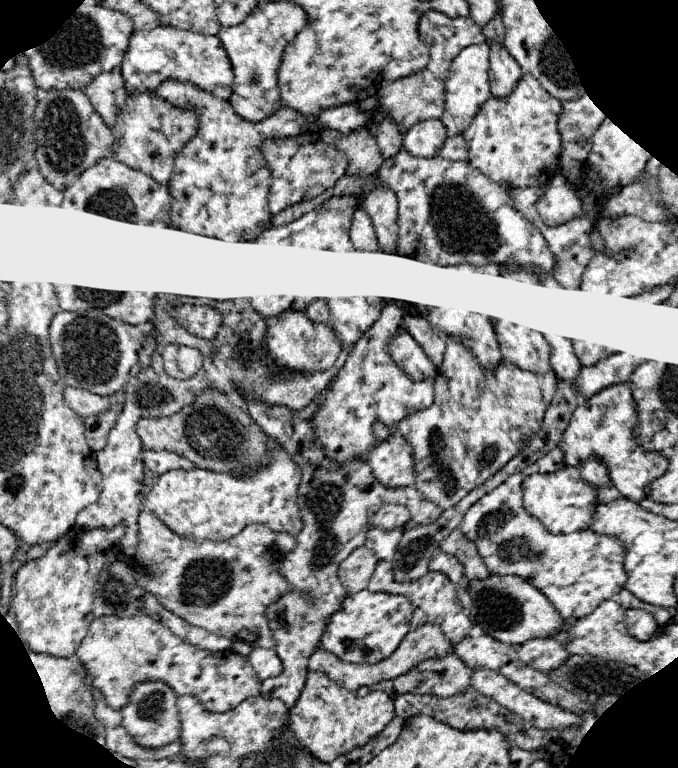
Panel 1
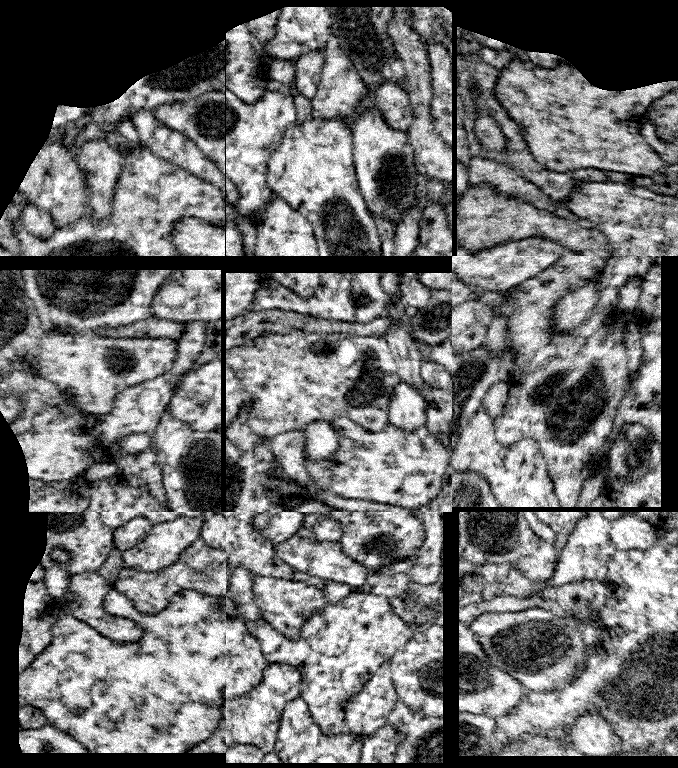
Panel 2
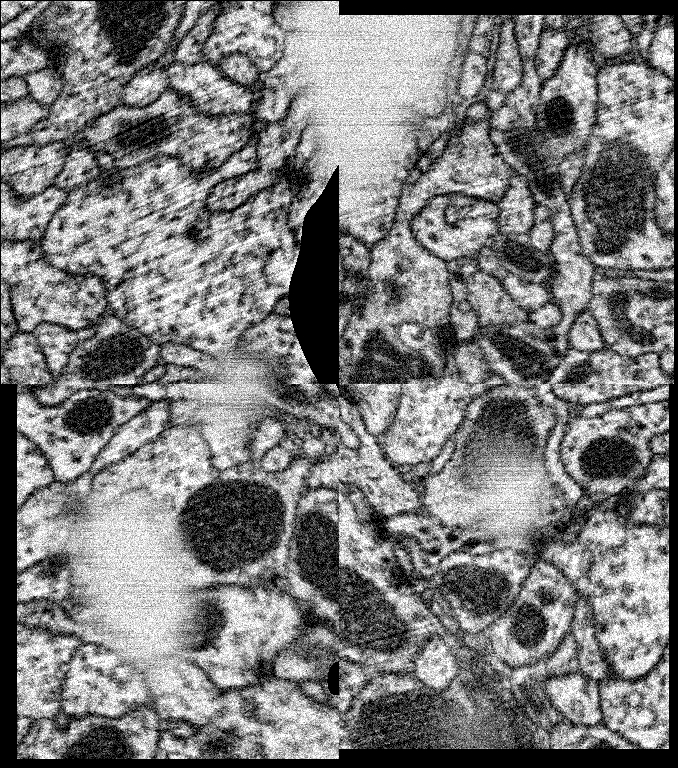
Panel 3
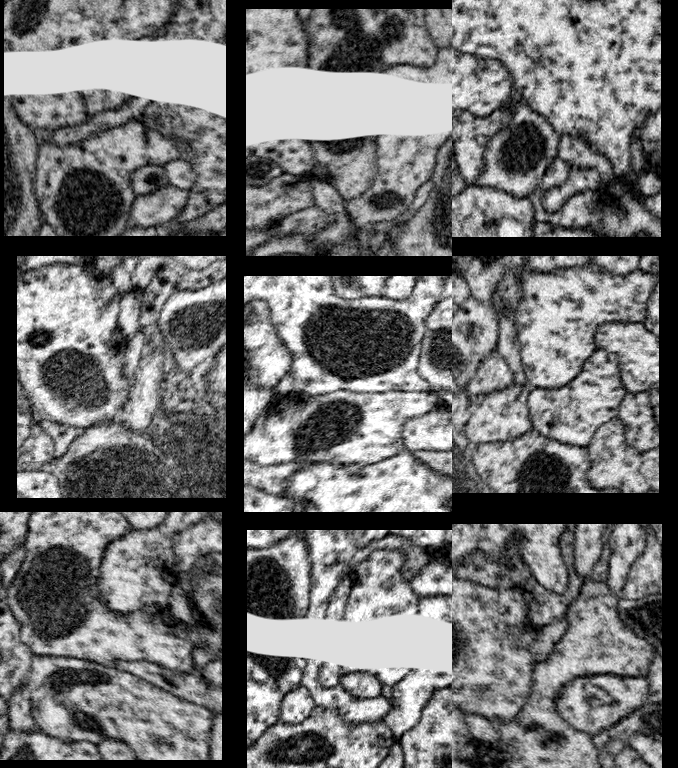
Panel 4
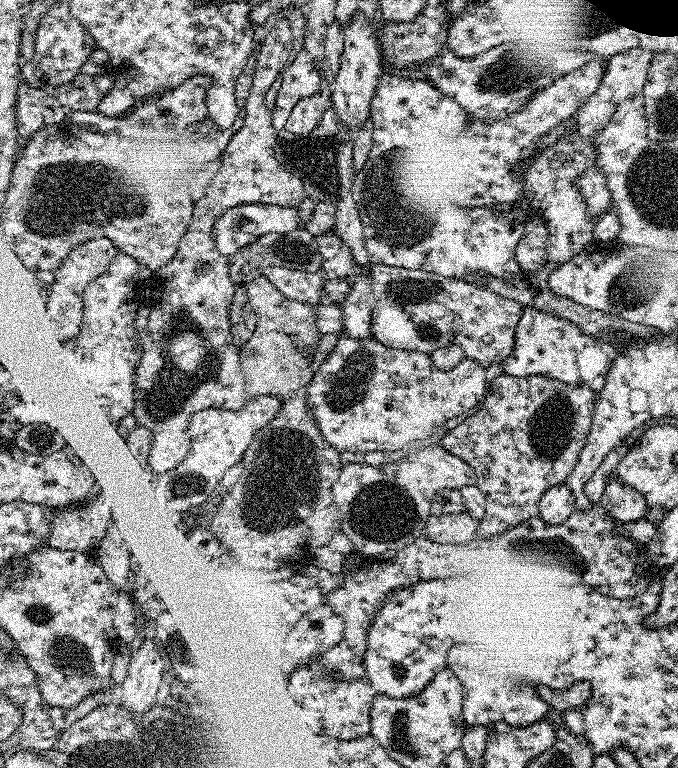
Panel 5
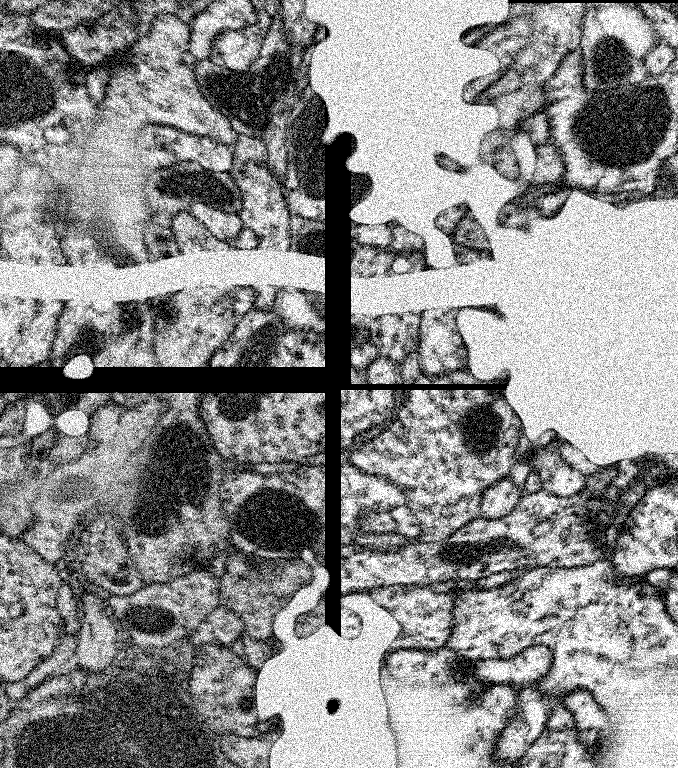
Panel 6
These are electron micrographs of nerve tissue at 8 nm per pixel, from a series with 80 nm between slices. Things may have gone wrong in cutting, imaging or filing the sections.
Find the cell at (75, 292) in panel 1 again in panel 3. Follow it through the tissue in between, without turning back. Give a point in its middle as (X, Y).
(544, 610)

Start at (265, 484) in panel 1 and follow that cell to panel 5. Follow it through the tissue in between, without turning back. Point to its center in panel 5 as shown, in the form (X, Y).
(217, 437)

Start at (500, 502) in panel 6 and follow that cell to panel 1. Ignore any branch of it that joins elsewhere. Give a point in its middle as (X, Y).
(427, 138)

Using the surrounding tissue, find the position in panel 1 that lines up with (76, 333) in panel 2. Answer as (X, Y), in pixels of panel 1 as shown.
(670, 284)

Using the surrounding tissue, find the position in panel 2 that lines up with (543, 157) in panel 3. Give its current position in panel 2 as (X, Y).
(409, 201)

